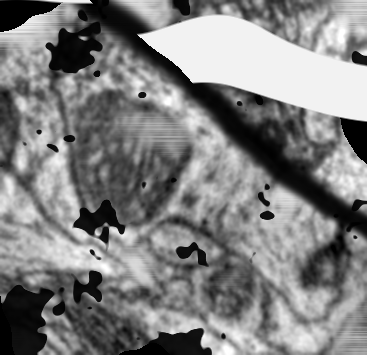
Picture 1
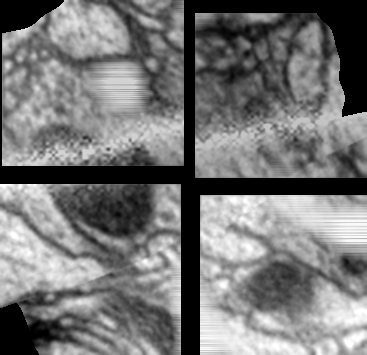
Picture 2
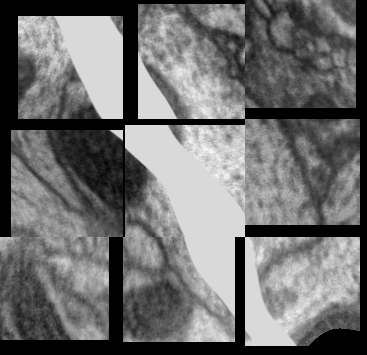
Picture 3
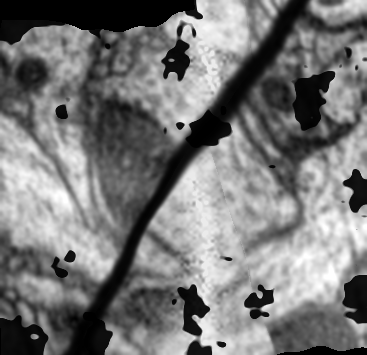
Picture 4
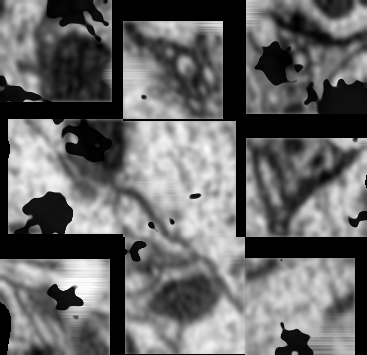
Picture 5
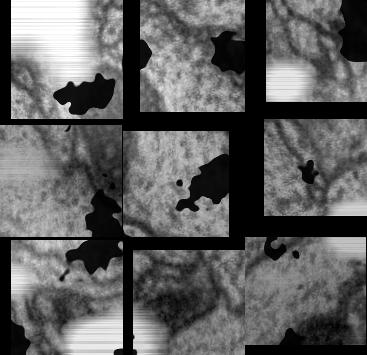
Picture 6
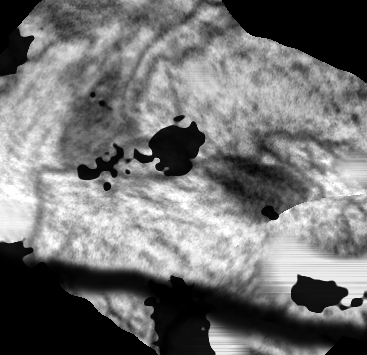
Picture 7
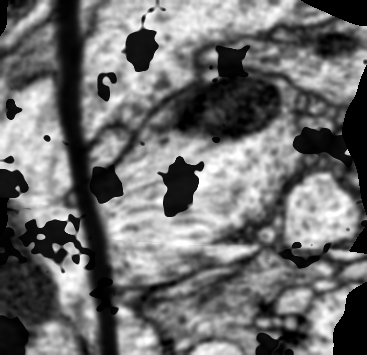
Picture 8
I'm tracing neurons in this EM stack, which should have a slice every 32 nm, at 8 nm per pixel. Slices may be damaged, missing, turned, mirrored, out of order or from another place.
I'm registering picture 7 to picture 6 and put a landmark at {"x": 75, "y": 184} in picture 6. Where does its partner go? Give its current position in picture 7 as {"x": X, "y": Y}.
{"x": 242, "y": 139}

